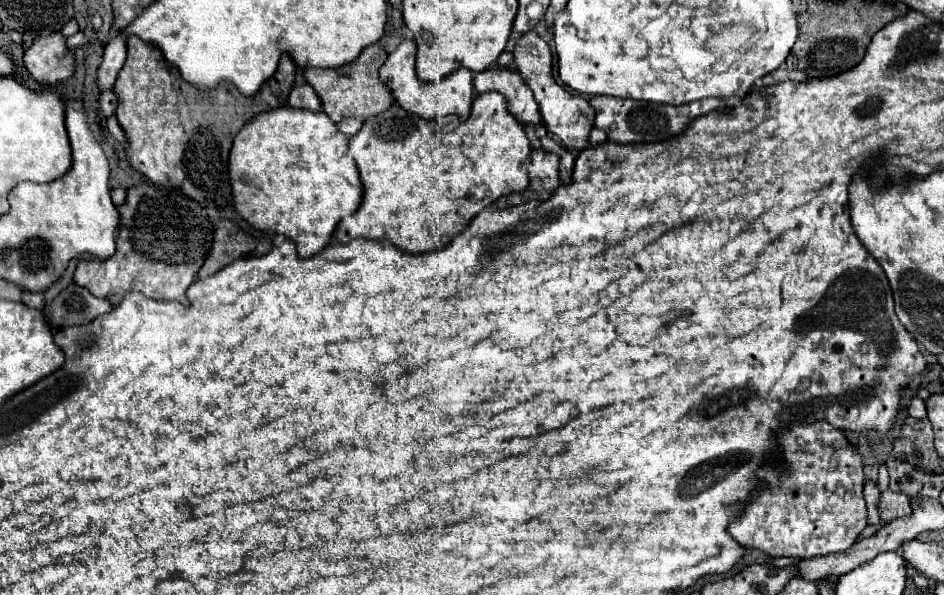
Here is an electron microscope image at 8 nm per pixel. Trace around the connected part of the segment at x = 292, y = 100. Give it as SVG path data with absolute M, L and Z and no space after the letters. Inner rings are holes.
M310 84L294 86L292 92L290 92L290 98L288 98L288 104L292 108L304 108L304 110L312 110L312 112L322 110L320 98L318 98L318 94L314 92L314 88Z

